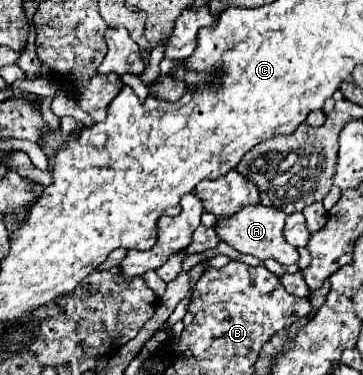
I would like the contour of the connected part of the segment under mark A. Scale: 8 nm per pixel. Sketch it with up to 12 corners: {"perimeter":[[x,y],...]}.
{"perimeter":[[242,206],[214,224],[218,238],[258,260],[288,266],[298,250],[282,236],[286,214]]}

